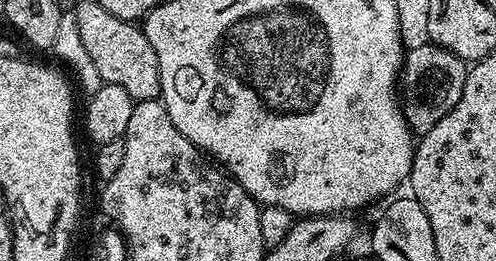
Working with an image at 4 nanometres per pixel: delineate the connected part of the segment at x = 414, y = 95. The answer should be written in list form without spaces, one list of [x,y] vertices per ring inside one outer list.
[[[430,42],[422,48],[406,50],[399,76],[399,95],[403,100],[405,119],[410,131],[427,132],[439,121],[443,121],[451,109],[455,109],[455,101],[463,97],[463,85],[467,81],[468,72],[466,60],[447,49],[434,47]]]

